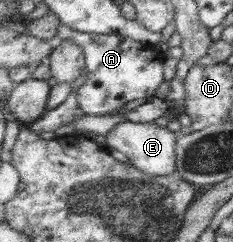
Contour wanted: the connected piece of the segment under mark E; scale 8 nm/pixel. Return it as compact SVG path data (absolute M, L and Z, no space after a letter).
M124 120L114 125L105 134L105 144L108 149L118 150L127 158L130 165L144 174L168 176L175 170L175 138L176 133L158 127L154 122L130 122Z

